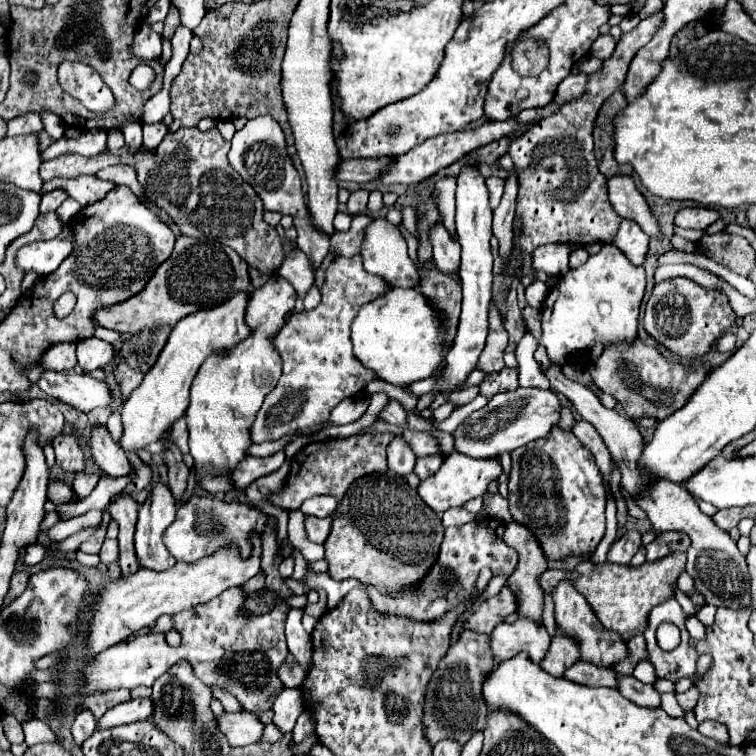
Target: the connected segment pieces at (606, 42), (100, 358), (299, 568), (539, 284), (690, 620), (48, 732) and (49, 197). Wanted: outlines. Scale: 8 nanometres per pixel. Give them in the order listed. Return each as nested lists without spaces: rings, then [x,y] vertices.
[[[599,36],[591,46],[591,56],[607,60],[615,52],[615,40],[611,36]]]
[[[87,338],[77,342],[77,360],[83,372],[93,372],[99,368],[107,368],[115,360],[113,344],[99,340],[99,338]]]
[[[293,548],[293,550],[291,550],[291,558],[294,559],[295,566],[294,572],[290,578],[297,581],[302,580],[306,574],[307,561],[304,559],[301,552],[297,550],[297,548]]]
[[[535,280],[531,286],[525,288],[525,296],[527,296],[529,306],[541,308],[543,302],[547,300],[547,296],[549,296],[549,286],[545,284],[545,280]]]
[[[693,615],[689,616],[685,622],[686,628],[692,638],[702,640],[705,638],[705,626]]]
[[[37,718],[23,722],[23,732],[25,732],[27,746],[35,746],[39,742],[59,742],[57,734],[45,722],[41,722]]]
[[[53,190],[53,192],[43,194],[43,200],[41,200],[41,212],[53,212],[53,210],[57,210],[57,208],[63,204],[65,198],[67,198],[65,190]]]

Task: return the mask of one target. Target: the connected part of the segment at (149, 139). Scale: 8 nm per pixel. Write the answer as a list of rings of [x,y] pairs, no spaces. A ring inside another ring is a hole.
[[[163,122],[157,124],[143,124],[143,146],[149,150],[155,150],[159,142],[167,136],[169,128]]]

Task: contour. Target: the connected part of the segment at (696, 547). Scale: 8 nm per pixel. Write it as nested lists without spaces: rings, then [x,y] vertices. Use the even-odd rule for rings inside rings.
[[[659,480],[659,484],[651,484],[651,488],[639,496],[637,506],[647,512],[655,532],[679,530],[689,534],[691,546],[687,550],[687,572],[707,604],[729,608],[749,606],[749,572],[745,558],[737,550],[737,542],[733,542],[725,530],[715,528],[713,520],[701,512],[695,498],[681,484]]]

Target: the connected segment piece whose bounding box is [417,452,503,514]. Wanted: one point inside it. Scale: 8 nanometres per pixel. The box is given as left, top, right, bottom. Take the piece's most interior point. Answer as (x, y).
(461, 478)

